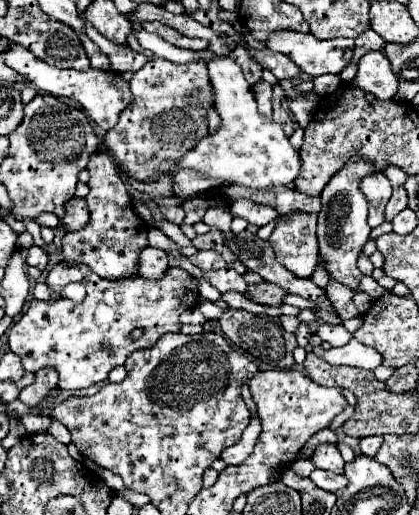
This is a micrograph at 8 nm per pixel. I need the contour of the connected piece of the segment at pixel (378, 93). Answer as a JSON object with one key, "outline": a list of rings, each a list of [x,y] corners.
{"outline":[[[371,51],[359,59],[353,81],[377,99],[393,99],[397,93],[397,79],[391,71],[391,63],[381,51]]]}

